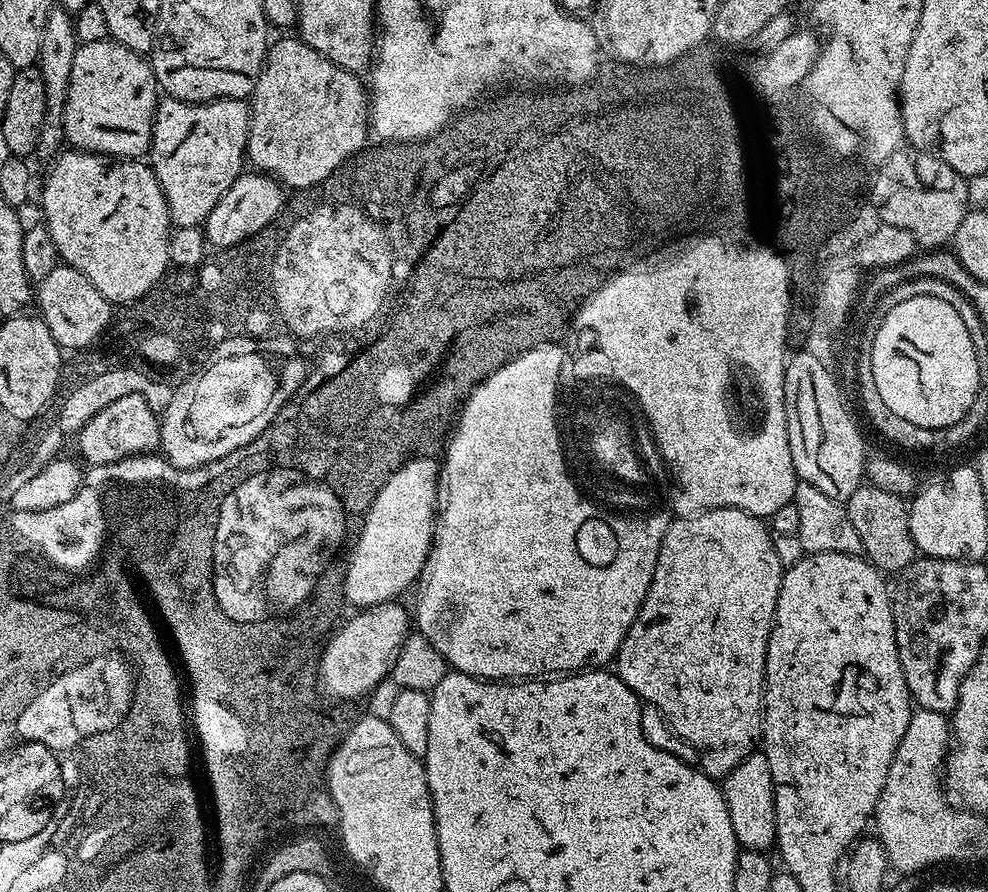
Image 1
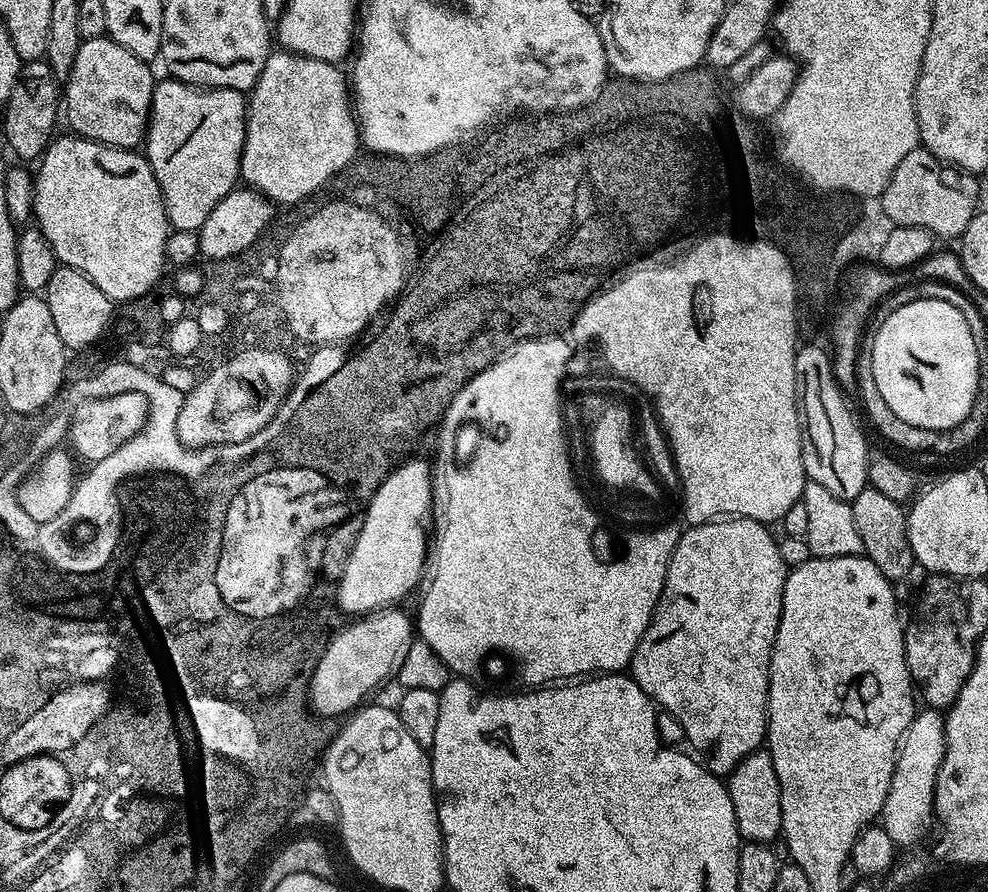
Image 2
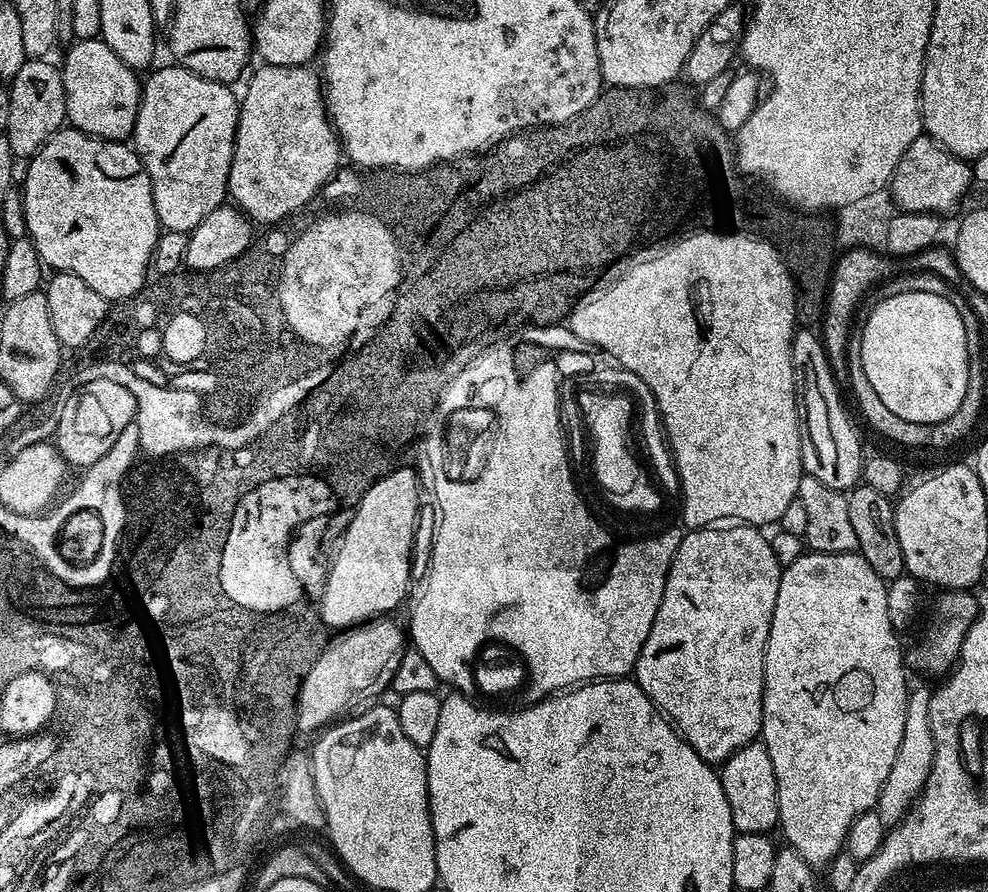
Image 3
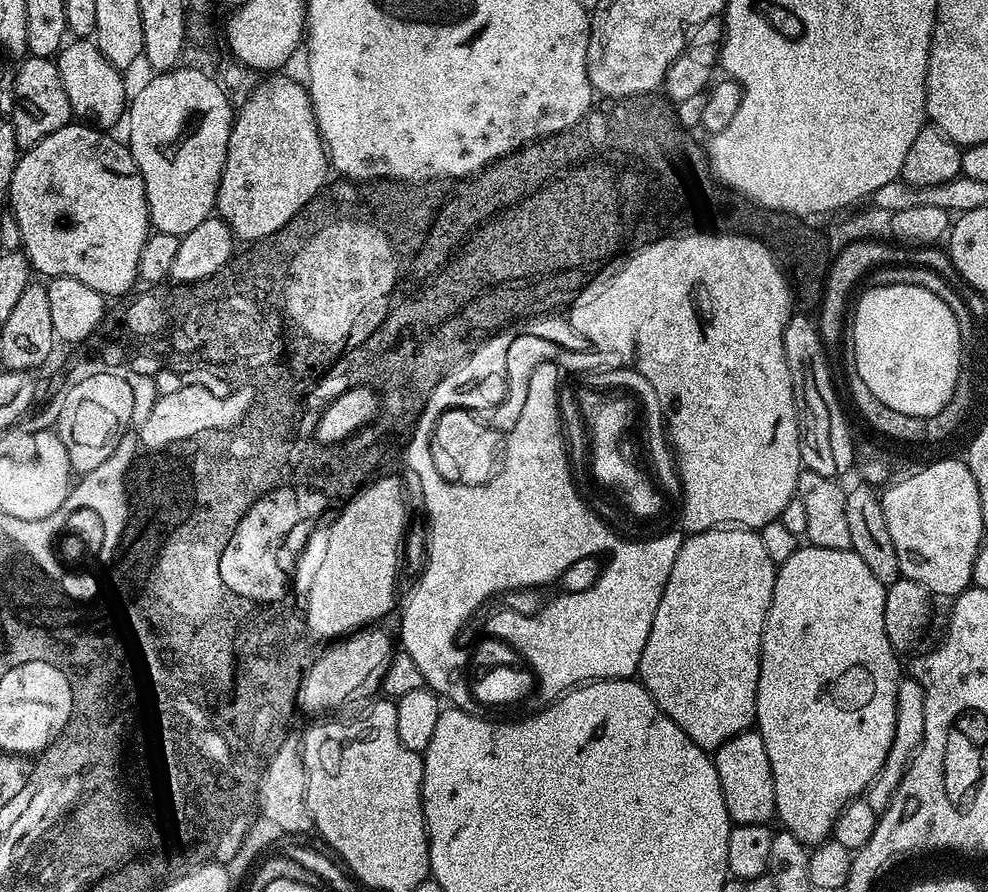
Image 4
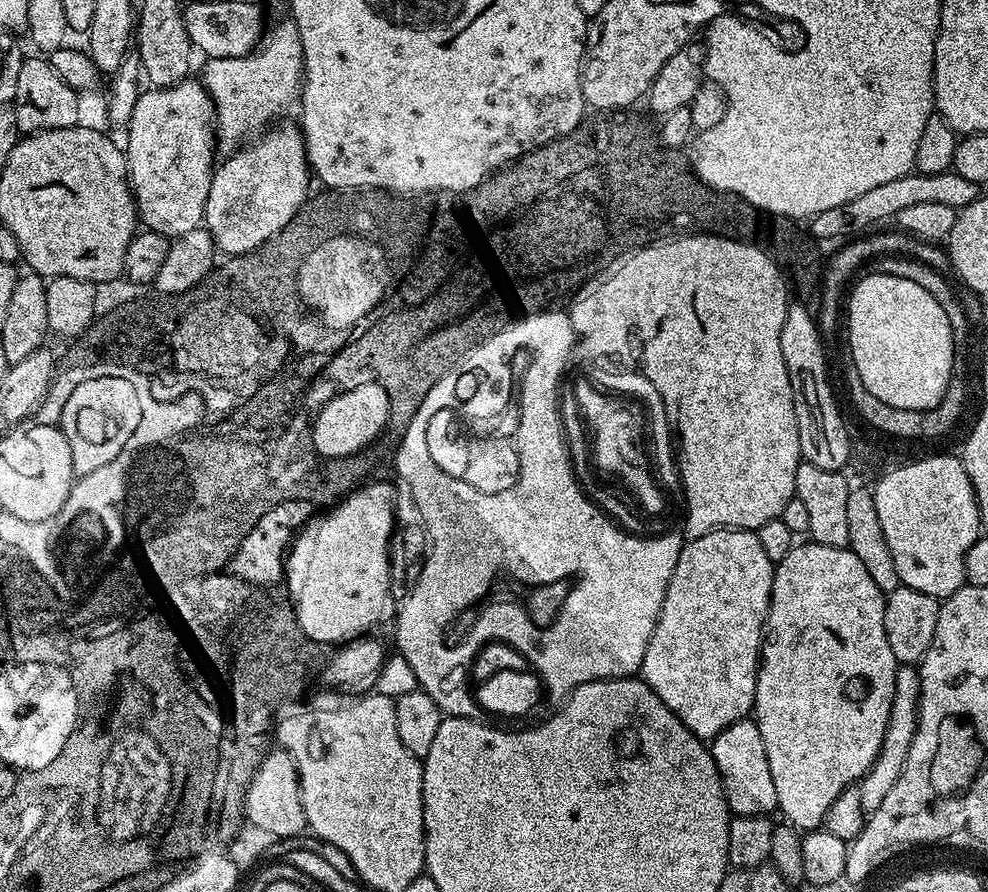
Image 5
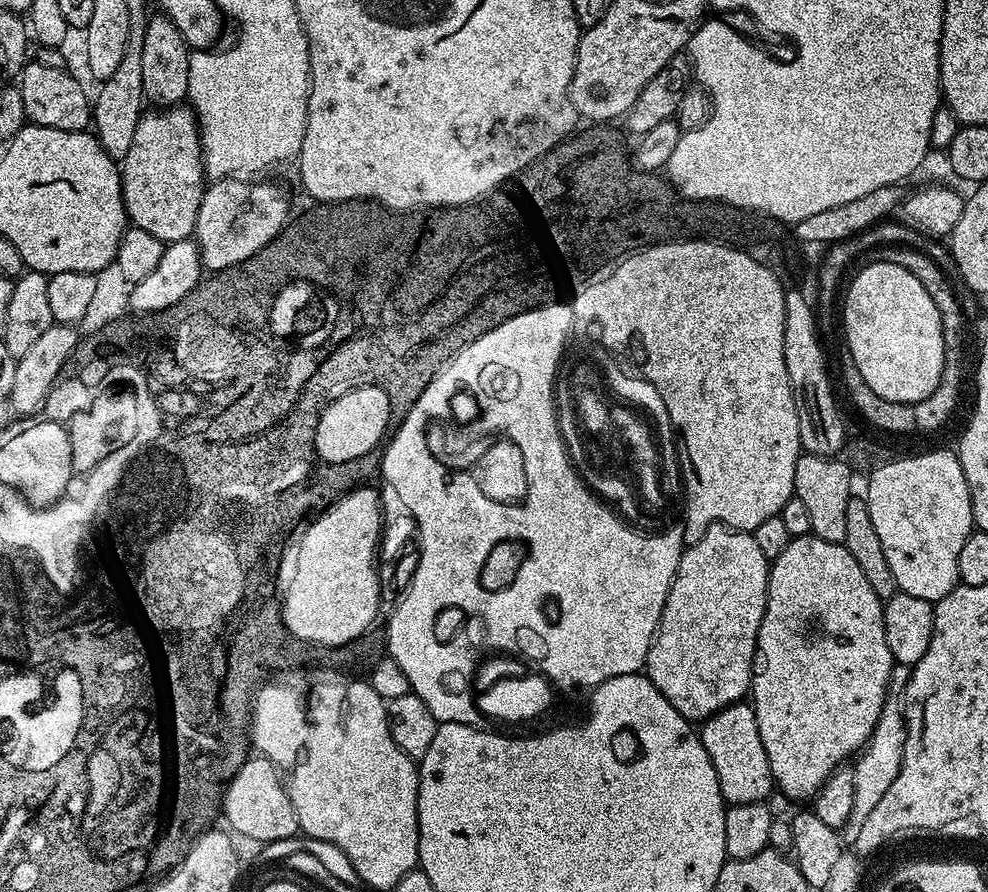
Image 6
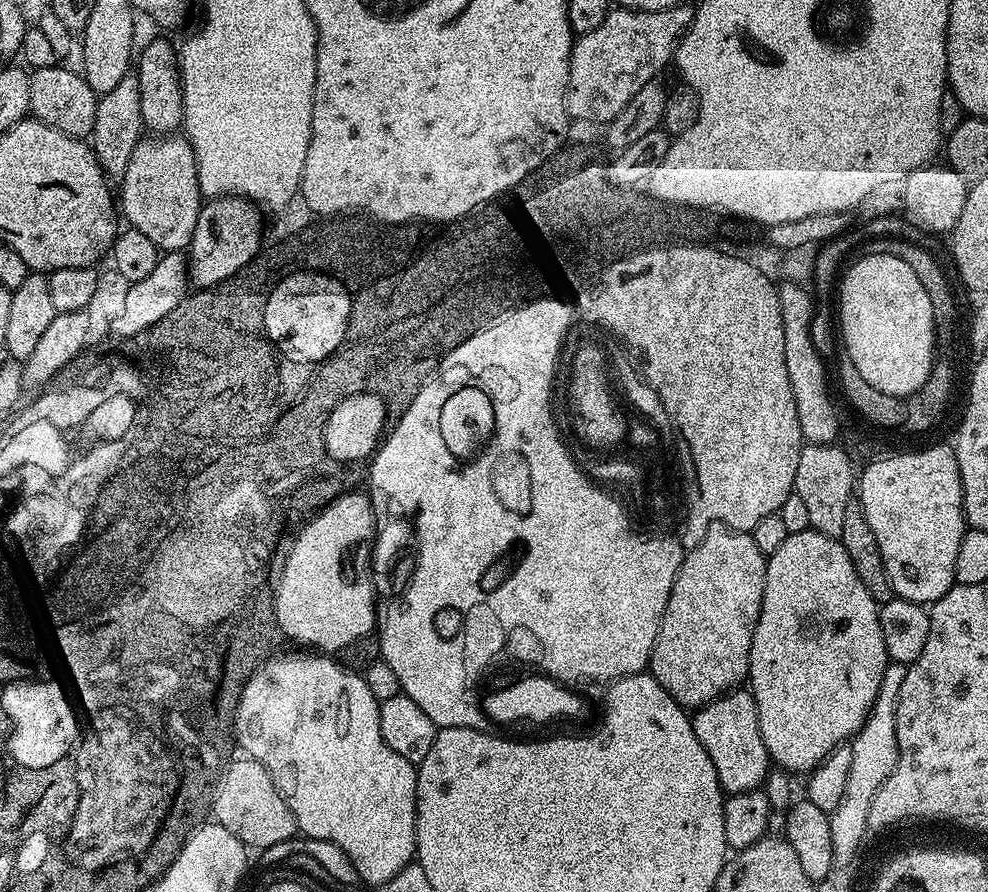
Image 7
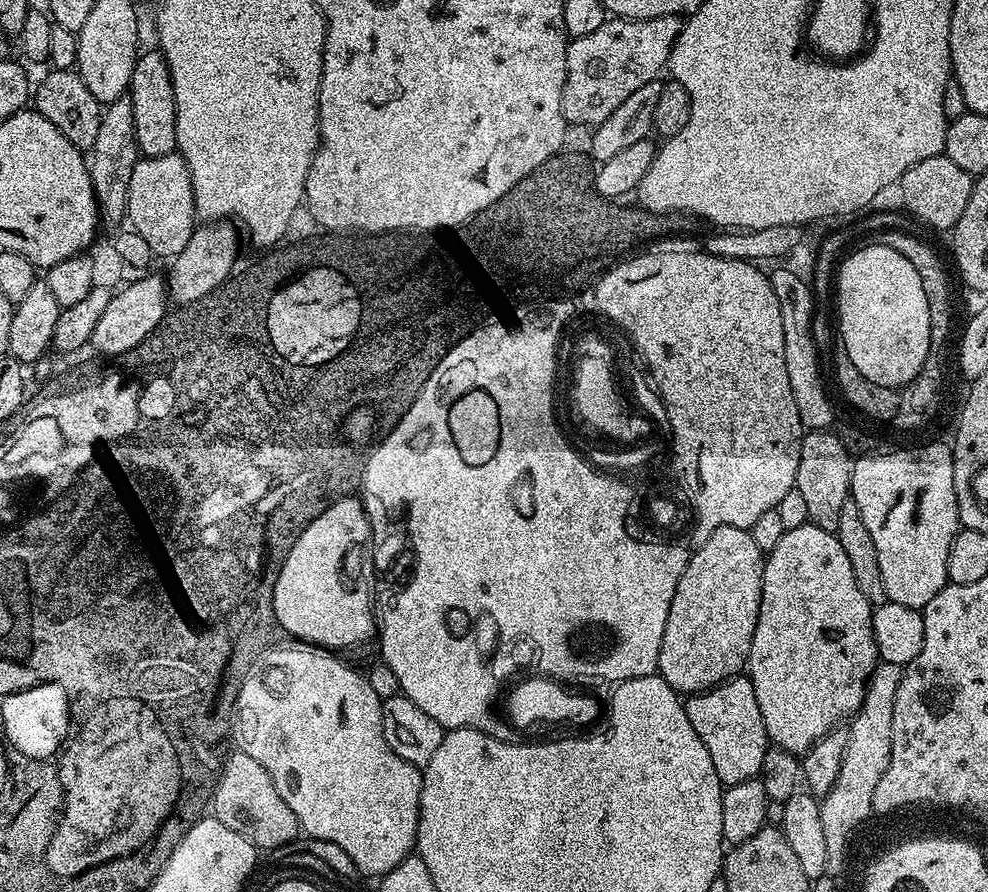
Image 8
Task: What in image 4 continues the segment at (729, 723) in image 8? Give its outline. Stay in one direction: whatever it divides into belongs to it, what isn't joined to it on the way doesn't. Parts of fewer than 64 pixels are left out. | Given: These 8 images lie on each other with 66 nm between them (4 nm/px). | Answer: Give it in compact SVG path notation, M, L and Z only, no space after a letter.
M749 730L730 738L715 749L714 759L718 782L722 786L722 798L733 825L768 824L776 816L774 774L770 770L770 758L766 758L766 746L759 732Z

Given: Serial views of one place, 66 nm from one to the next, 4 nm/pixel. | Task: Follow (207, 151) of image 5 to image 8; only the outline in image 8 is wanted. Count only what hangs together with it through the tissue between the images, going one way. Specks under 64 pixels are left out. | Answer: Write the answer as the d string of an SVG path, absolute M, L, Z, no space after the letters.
M171 152L137 161L130 179L126 220L131 231L142 234L153 257L171 258L182 254L186 242L190 242L198 227L192 179L183 156Z

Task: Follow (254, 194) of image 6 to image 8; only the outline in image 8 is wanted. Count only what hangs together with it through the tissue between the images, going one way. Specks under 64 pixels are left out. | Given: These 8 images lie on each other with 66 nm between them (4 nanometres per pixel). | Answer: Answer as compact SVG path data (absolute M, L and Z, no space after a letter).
M204 222L193 232L190 242L182 254L171 257L172 264L166 271L168 299L173 305L181 306L198 302L211 291L222 286L233 275L236 255L240 252L240 236L237 225L232 222Z

